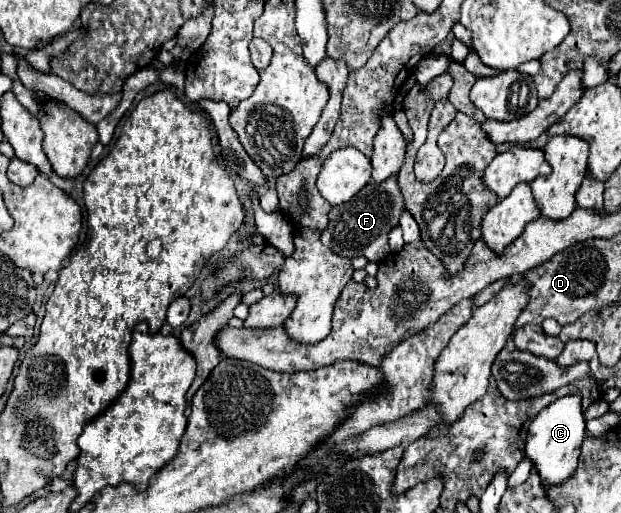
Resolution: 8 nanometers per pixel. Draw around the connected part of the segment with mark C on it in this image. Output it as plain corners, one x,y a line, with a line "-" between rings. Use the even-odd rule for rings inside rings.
566,395
562,399
556,399
534,417
526,437
526,457
532,461
544,485
558,487
574,475
584,437
586,437
586,421
582,413
580,395

